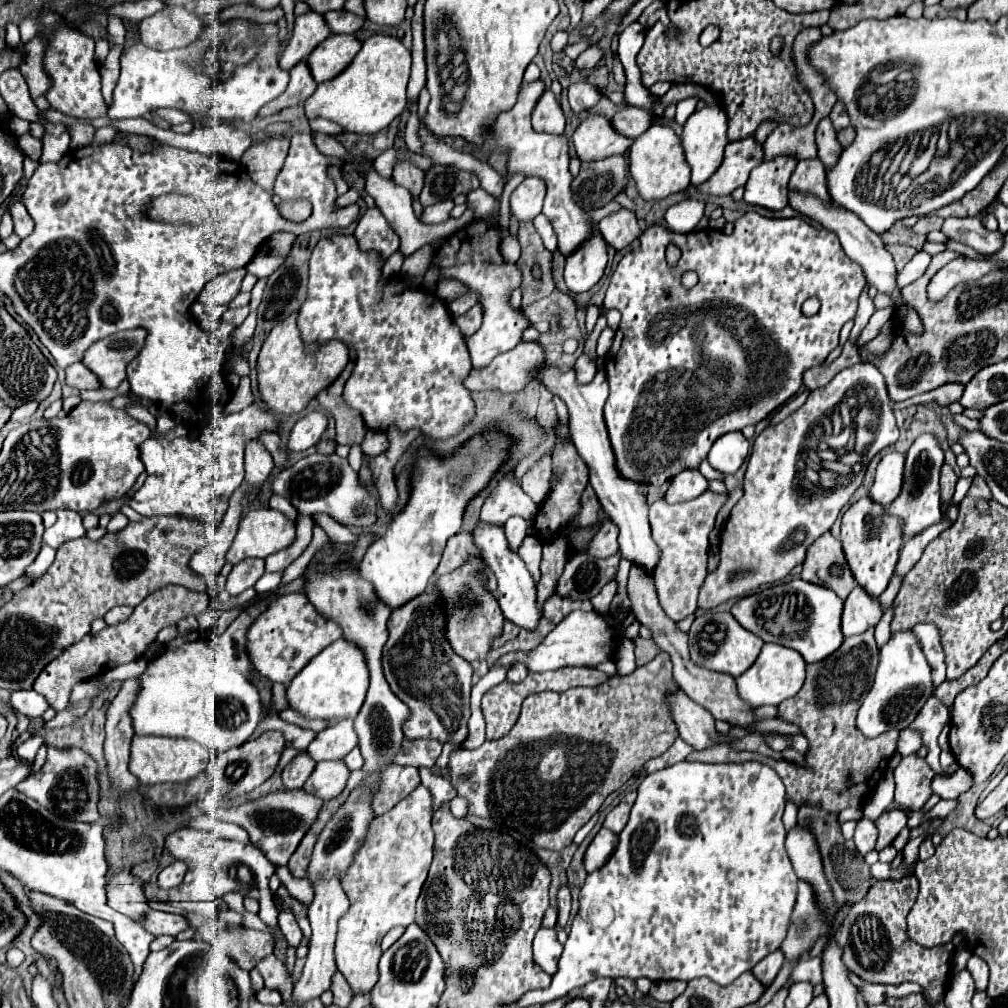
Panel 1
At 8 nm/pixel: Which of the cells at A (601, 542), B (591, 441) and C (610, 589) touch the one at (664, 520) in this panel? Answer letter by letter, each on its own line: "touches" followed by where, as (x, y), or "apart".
A: apart
B: touches (653, 539)
C: apart

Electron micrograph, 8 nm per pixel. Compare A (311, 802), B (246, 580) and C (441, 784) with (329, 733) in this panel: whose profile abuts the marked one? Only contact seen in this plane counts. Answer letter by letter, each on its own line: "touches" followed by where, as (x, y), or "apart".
A: apart
B: apart
C: apart

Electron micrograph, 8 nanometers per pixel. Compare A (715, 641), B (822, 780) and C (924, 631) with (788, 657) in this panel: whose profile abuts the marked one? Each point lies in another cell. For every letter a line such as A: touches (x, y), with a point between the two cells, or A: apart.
A: touches (752, 663)
B: touches (799, 690)
C: apart

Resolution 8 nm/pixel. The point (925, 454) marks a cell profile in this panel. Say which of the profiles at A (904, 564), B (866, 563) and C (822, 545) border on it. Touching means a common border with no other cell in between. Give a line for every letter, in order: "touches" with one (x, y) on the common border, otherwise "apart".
A: touches (923, 530)
B: touches (898, 520)
C: apart

